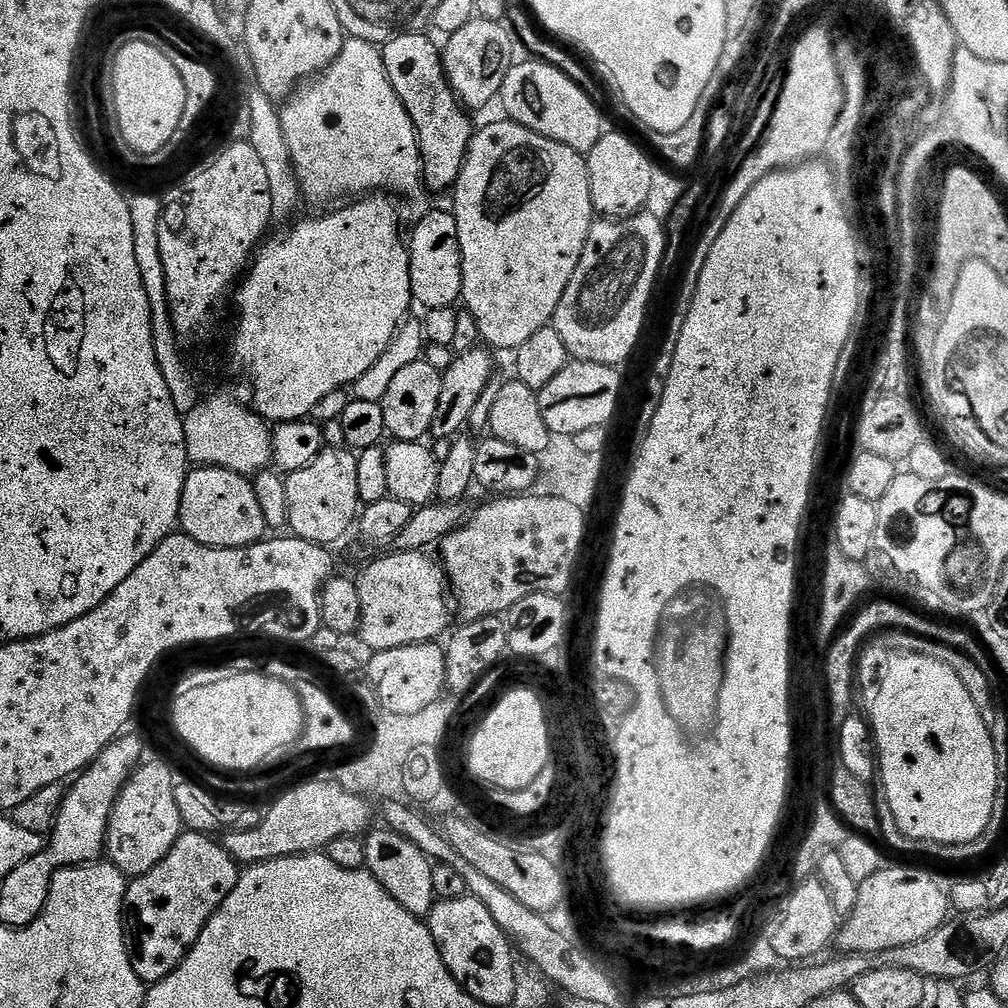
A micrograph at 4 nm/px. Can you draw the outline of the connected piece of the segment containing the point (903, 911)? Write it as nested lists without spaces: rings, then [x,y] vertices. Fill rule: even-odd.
[[[882,866],[874,875],[859,881],[858,902],[853,913],[839,925],[835,943],[840,944],[841,953],[871,954],[895,947],[910,946],[920,939],[934,934],[950,920],[950,896],[934,877],[920,868],[888,868]]]

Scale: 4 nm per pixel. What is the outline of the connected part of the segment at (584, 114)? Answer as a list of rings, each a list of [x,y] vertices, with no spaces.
[[[528,58],[525,64],[513,63],[498,100],[504,103],[507,119],[512,123],[521,124],[554,142],[562,142],[562,146],[570,146],[570,150],[587,154],[594,150],[606,131],[604,116],[588,95],[573,82],[567,71],[545,64],[543,60]]]

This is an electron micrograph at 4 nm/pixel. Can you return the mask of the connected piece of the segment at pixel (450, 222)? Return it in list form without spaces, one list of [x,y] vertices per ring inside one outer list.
[[[451,211],[448,212],[428,212],[416,224],[412,236],[407,241],[408,257],[410,258],[410,286],[412,287],[412,299],[417,305],[421,304],[421,309],[429,308],[451,308],[461,299],[460,291],[462,290],[462,254],[460,253],[460,243],[458,242],[458,222]]]

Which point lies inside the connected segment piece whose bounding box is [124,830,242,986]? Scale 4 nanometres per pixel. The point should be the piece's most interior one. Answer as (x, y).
(165, 910)

